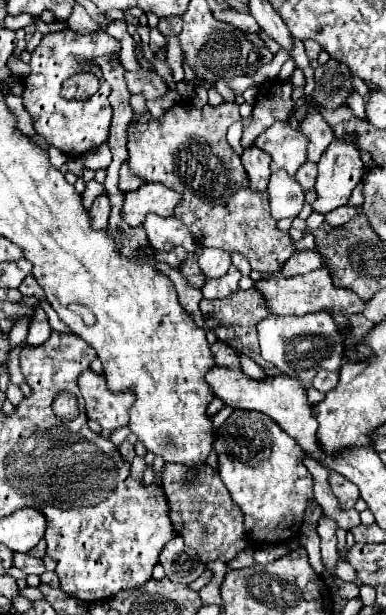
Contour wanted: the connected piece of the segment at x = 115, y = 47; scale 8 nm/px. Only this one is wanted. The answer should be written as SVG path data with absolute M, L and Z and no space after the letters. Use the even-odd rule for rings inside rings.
M62 29L58 33L44 35L42 43L32 51L30 75L24 79L22 103L32 117L36 133L40 133L50 145L54 145L62 153L80 157L108 139L108 127L112 121L112 107L108 103L110 85L104 81L100 67L94 63L94 57L112 55L118 51L120 51L120 43L112 39L108 33L98 31L98 33L82 35L72 29ZM80 71L94 73L100 79L100 89L88 101L64 99L60 95L62 81Z

